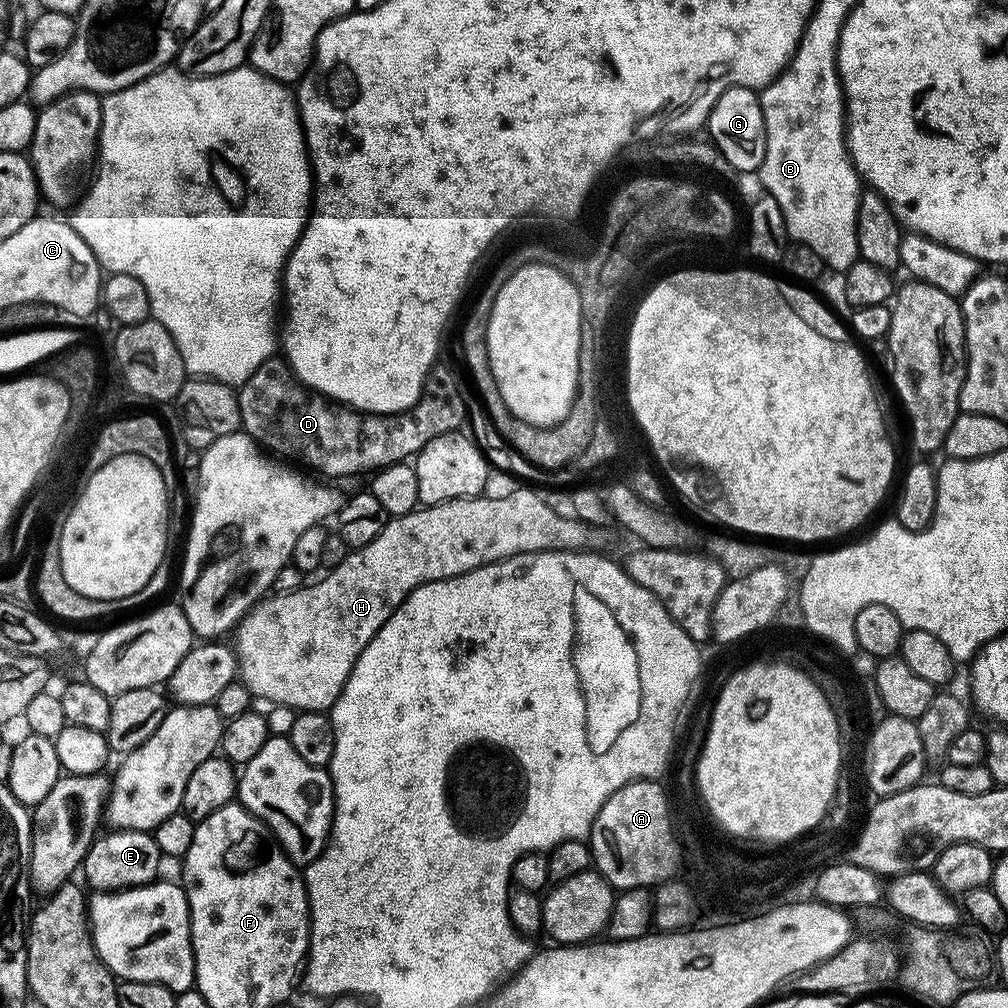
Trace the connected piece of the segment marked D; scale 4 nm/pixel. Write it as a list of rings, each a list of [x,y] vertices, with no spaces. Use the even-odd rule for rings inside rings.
[[[270,358],[262,366],[258,366],[254,374],[250,374],[245,384],[239,385],[240,422],[243,431],[269,453],[277,457],[289,456],[292,460],[301,460],[302,463],[317,468],[324,476],[352,476],[355,472],[366,472],[370,468],[386,470],[415,457],[434,438],[457,431],[461,427],[460,423],[464,420],[464,396],[460,393],[451,370],[440,367],[433,367],[429,372],[424,384],[424,395],[411,410],[391,414],[365,414],[346,406],[337,406],[325,397],[313,394],[293,376],[283,359]]]

